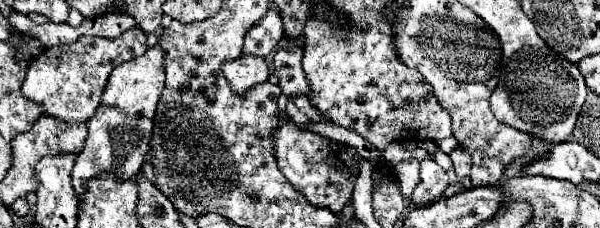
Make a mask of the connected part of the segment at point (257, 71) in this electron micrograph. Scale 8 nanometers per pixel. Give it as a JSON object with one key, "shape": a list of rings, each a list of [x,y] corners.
{"shape":[[[243,56],[231,62],[223,62],[221,70],[233,92],[237,92],[237,96],[245,96],[249,88],[265,82],[269,76],[267,62],[255,56]]]}

